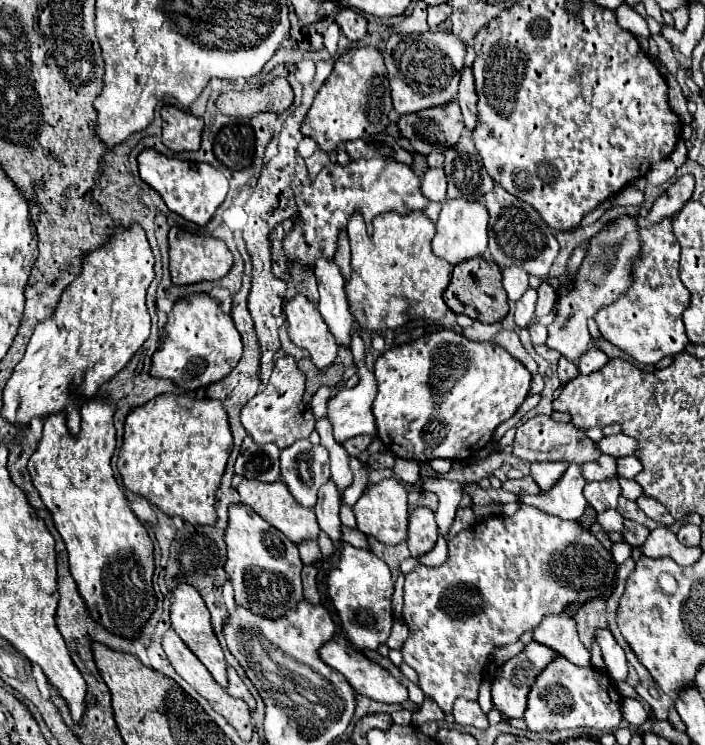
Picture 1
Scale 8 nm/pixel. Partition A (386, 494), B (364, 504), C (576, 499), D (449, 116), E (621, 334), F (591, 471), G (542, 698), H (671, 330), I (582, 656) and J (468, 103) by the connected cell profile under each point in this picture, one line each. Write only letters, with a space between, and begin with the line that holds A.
A B
C
D
E H
F
G
I
J

